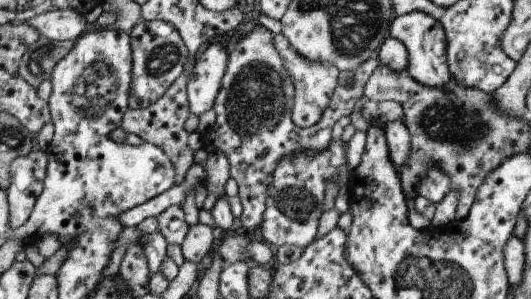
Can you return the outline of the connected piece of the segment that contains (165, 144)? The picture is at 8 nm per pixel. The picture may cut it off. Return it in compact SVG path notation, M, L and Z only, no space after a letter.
M183 71L181 75L171 83L171 87L155 101L145 107L145 109L131 109L123 113L121 117L121 129L126 134L137 135L141 137L143 142L151 143L159 147L167 159L171 162L173 171L175 172L175 180L173 185L181 185L181 181L185 179L185 173L189 173L191 163L193 163L193 151L187 147L187 132L183 128L183 123L189 115L189 107L187 107L186 83L187 73Z

